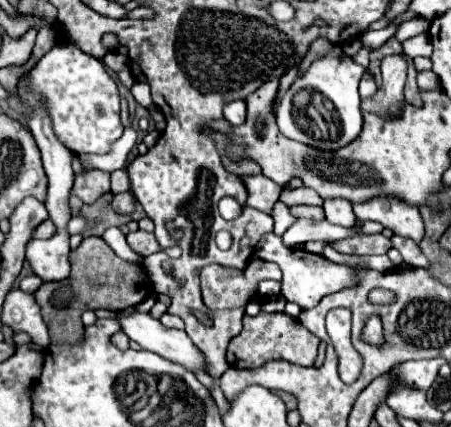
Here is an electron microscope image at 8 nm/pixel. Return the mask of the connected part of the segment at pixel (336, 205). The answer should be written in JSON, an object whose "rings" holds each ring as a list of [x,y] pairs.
{"rings":[[[327,199],[323,203],[325,209],[325,217],[329,223],[333,225],[341,225],[341,227],[353,227],[357,217],[353,213],[353,205],[349,201],[343,199]]]}

